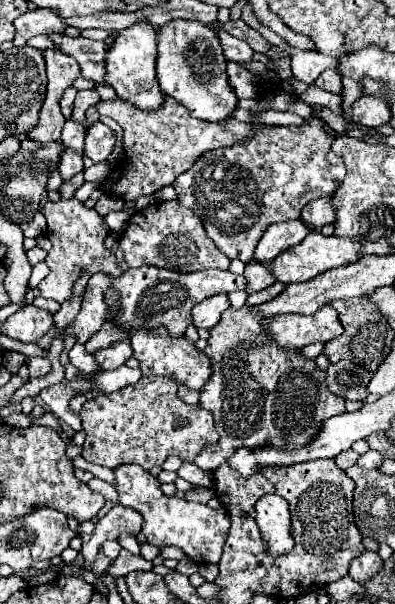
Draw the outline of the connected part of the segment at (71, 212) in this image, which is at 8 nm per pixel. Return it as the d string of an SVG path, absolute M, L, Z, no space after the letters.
M71 198L71 200L61 200L57 204L47 202L43 206L43 214L47 218L47 238L53 244L53 248L45 258L45 264L49 266L51 274L39 282L39 292L43 298L65 302L71 296L71 288L75 286L75 280L79 278L81 270L87 270L91 274L95 272L107 272L111 276L121 274L115 256L103 246L109 228L95 210L87 210L77 198Z

